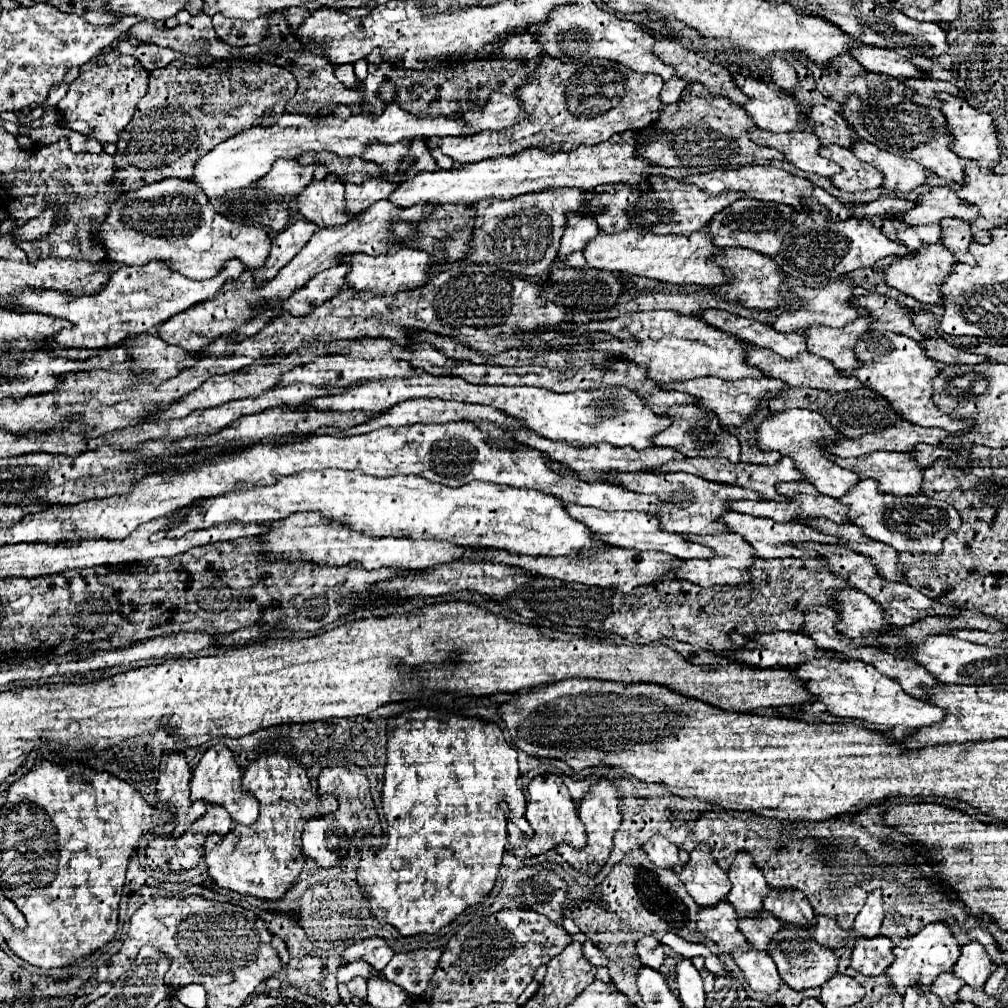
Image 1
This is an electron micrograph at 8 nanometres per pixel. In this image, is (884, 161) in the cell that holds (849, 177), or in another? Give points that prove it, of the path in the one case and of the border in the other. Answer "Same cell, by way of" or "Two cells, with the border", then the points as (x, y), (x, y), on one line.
Two cells, with the border (851, 148), (860, 160), (871, 164), (882, 172), (884, 175), (882, 187)

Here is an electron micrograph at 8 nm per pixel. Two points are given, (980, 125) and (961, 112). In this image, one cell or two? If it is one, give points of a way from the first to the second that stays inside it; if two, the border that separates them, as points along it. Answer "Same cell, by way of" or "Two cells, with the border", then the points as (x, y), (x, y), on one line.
Same cell, by way of (971, 117)

